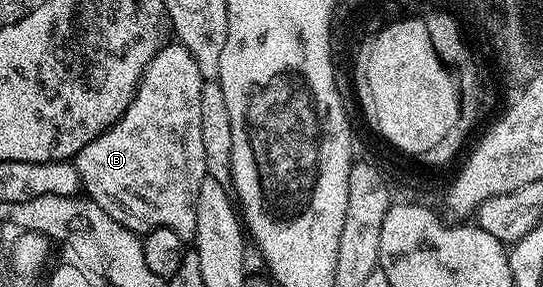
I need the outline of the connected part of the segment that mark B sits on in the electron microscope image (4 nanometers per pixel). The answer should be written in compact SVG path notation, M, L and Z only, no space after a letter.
M178 41L168 42L166 47L161 48L152 57L149 65L143 70L143 75L139 79L139 88L135 91L133 101L125 109L125 113L109 130L102 131L97 138L89 141L89 145L85 145L85 149L76 153L73 162L83 182L82 190L85 192L86 198L101 209L105 209L105 213L109 217L113 217L113 221L117 221L123 227L136 233L146 233L158 227L164 227L165 229L173 229L173 233L177 233L177 237L181 237L185 241L194 240L197 229L197 193L201 193L201 185L204 179L208 178L205 169L205 141L201 141L201 89L204 82L197 69L197 61L193 61L189 49L185 49Z

